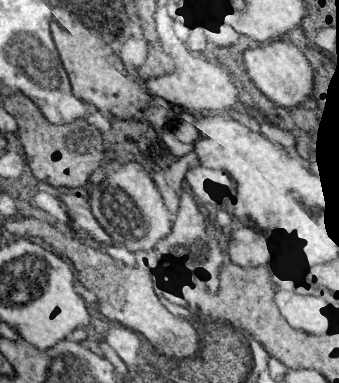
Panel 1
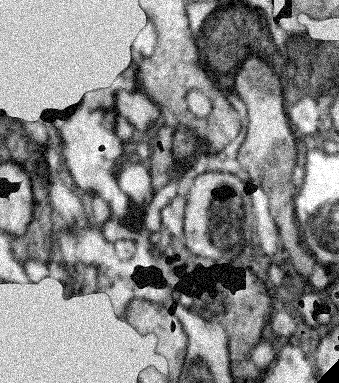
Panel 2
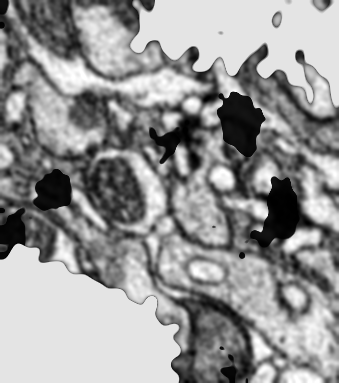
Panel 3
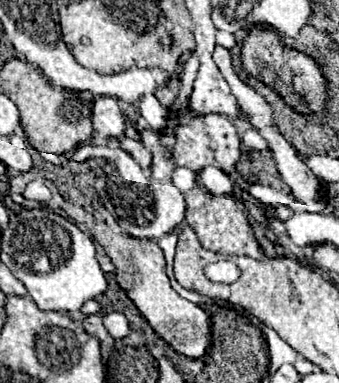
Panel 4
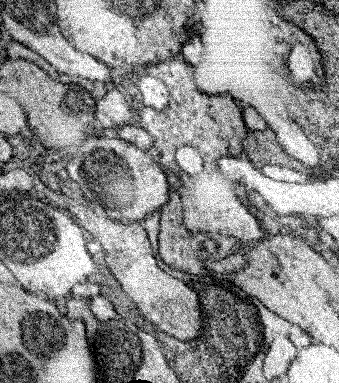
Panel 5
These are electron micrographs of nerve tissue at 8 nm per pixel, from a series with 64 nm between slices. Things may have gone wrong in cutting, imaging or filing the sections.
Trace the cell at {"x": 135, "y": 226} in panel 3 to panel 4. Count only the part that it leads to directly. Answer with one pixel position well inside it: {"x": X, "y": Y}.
{"x": 140, "y": 195}

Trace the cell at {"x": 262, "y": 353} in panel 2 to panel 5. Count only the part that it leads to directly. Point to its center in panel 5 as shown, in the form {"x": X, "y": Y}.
{"x": 1, "y": 112}

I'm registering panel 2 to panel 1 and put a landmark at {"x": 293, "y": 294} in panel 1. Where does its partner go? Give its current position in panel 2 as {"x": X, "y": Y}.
{"x": 139, "y": 50}

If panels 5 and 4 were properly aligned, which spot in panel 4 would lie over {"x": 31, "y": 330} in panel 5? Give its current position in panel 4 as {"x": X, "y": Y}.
{"x": 43, "y": 342}

